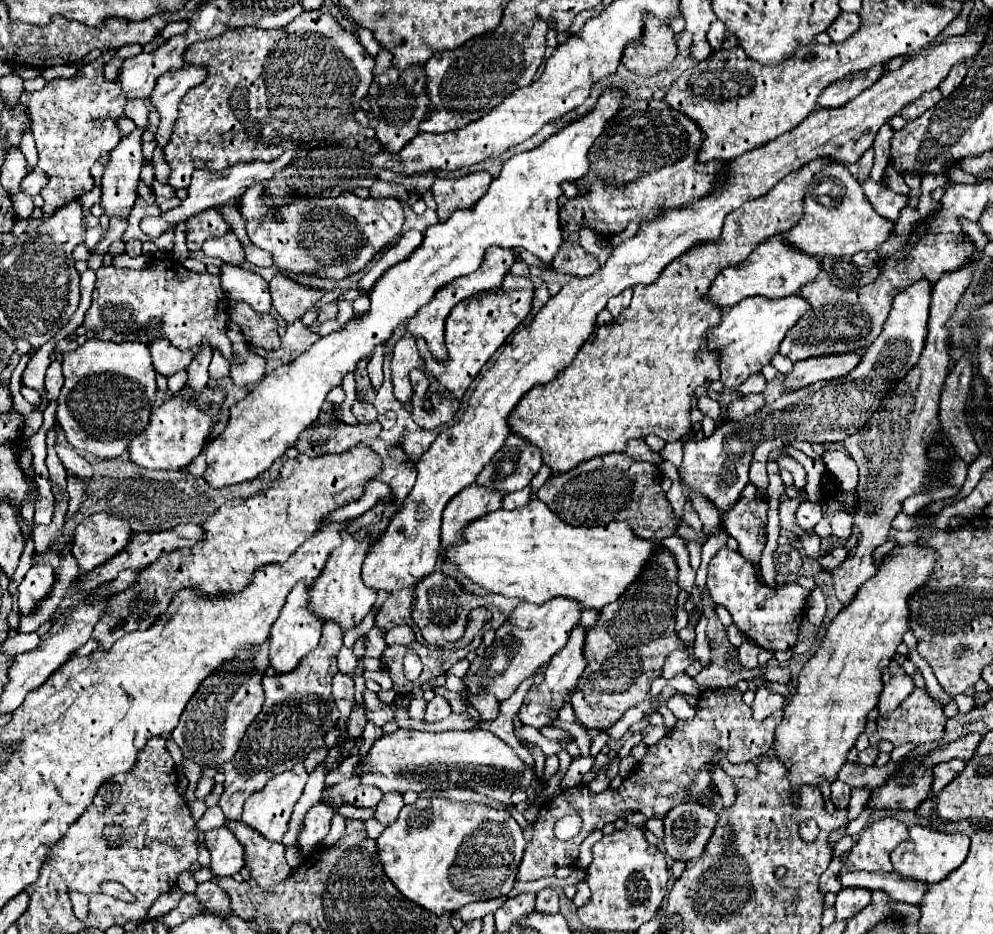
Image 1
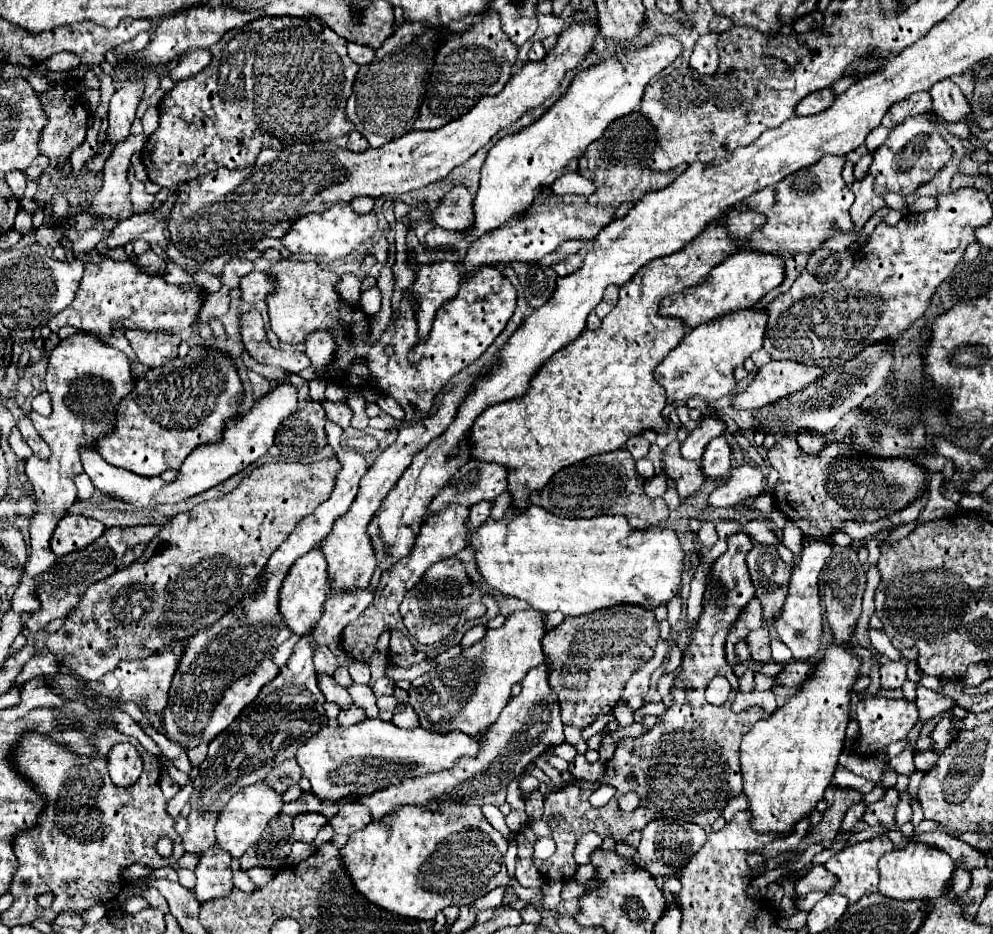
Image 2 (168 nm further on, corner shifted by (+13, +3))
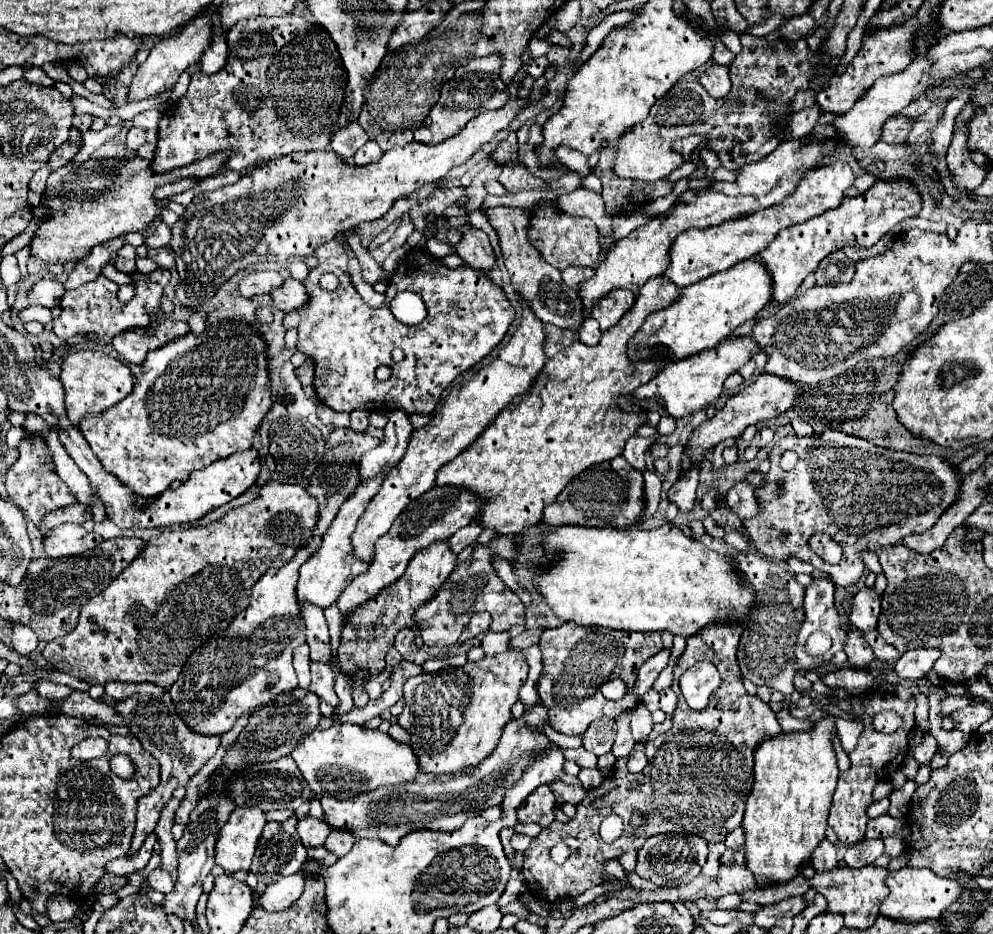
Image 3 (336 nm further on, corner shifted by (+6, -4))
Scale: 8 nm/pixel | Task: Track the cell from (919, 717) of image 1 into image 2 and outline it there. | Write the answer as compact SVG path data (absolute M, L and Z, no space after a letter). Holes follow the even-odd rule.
M872 696L868 700L860 700L856 708L856 720L860 724L860 736L858 742L854 742L854 752L860 758L870 758L876 756L880 750L884 750L888 744L902 740L908 736L912 726L918 720L918 710L916 704L906 702L905 699L882 698L882 696Z

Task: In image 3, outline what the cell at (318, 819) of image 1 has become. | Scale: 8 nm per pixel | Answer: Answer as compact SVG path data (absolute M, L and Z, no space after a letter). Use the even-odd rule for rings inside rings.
M307 815L305 819L299 821L297 831L299 831L301 843L303 843L307 849L313 849L313 847L319 847L319 845L325 843L327 835L331 833L331 827L329 827L325 821Z

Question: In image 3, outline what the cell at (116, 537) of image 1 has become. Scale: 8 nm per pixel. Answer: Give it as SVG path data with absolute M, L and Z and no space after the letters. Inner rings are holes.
M67 523L67 525L55 527L43 539L43 545L45 545L47 555L55 559L55 557L85 553L87 549L95 549L95 545L99 545L101 541L103 541L103 537L99 537L93 531L87 531L83 525Z

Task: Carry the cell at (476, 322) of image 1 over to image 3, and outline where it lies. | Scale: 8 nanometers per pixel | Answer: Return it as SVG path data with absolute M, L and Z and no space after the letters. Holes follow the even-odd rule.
M411 249L411 253L399 263L389 281L385 305L379 309L365 305L355 291L349 273L335 265L319 265L311 269L303 285L309 301L301 309L285 313L283 325L285 329L297 329L297 349L315 359L313 387L317 397L331 409L347 413L365 407L367 411L379 413L403 409L405 413L431 415L443 389L457 375L487 357L501 343L515 319L515 309L505 297L505 291L483 271L471 267L447 269L423 249ZM327 271L337 275L337 291L321 289L319 277ZM405 289L417 293L427 307L427 317L413 327L399 323L389 309L393 297ZM395 347L405 353L405 359L399 363L391 359ZM379 365L391 367L393 373L387 381L377 381L375 369Z

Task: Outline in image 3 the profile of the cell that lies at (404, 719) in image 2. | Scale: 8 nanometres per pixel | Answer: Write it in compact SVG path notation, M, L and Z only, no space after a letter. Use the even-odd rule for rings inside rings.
M393 723L387 733L389 733L395 741L401 741L401 743L407 743L407 741L411 739L411 733L409 733L407 729L403 729L399 723Z

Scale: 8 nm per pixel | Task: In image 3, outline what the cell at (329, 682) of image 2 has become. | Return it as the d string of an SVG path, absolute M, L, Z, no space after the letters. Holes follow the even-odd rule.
M311 663L311 685L309 691L315 691L323 701L327 701L331 707L337 705L337 693L335 693L335 677L329 665Z

